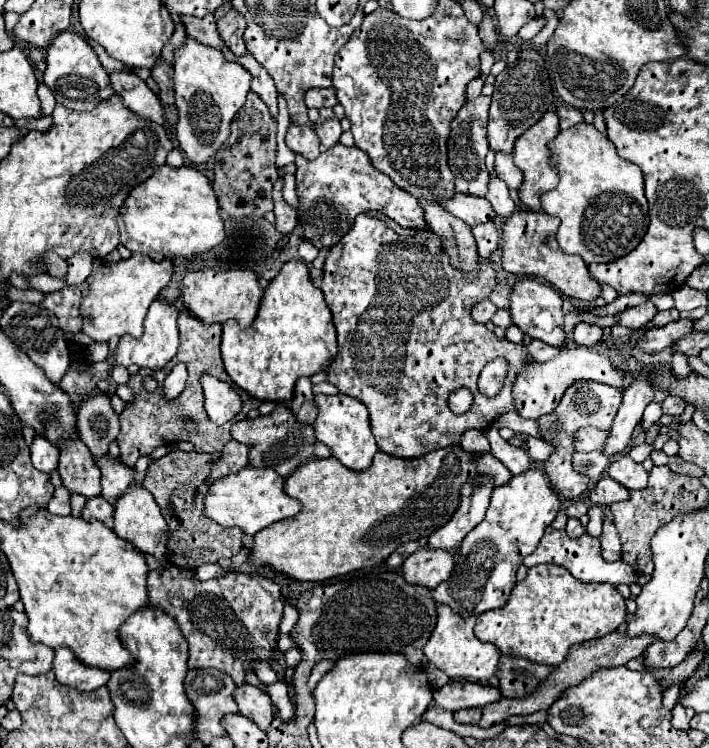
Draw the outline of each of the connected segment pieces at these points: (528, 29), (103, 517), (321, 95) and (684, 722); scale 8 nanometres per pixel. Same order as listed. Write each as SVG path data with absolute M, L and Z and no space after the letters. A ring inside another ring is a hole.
M533 18L531 22L527 22L527 26L517 34L521 40L531 40L533 36L537 36L541 30L545 28L545 18Z
M95 496L95 498L89 498L83 506L83 518L85 520L101 520L103 524L107 524L109 528L113 526L113 504L107 502L103 496Z
M311 88L307 92L305 102L309 108L323 108L323 106L333 108L337 104L337 96L333 88Z
M675 706L673 708L673 726L677 728L677 730L685 730L685 732L689 732L689 722L691 722L691 718L693 718L693 710L689 710L689 708L683 708L683 706Z

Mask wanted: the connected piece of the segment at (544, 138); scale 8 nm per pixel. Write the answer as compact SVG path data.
M547 112L539 122L535 122L531 128L527 128L517 140L515 140L515 148L513 148L513 162L515 166L519 166L519 170L523 172L523 184L519 186L519 198L521 202L529 208L529 210L541 210L539 204L539 196L543 192L549 192L557 186L559 174L557 170L551 166L549 160L549 150L547 144L551 142L551 138L555 138L555 134L559 132L559 118L555 112Z

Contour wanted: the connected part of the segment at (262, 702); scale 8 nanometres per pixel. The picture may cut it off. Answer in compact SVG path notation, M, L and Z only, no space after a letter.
M251 684L237 686L235 702L237 702L239 714L251 718L261 730L267 730L267 726L273 720L273 704L271 704L271 698L261 688Z

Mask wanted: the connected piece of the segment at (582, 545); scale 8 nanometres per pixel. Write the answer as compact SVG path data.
M547 528L537 550L533 554L529 554L523 564L527 568L535 566L535 564L543 564L543 562L549 562L549 564L559 564L563 568L567 568L577 580L583 580L583 582L609 582L613 586L619 586L619 584L633 584L637 580L633 568L625 562L605 562L603 556L601 556L601 544L599 544L599 538L591 538L589 534L583 534L579 538L569 538L565 530L555 530L555 528Z

